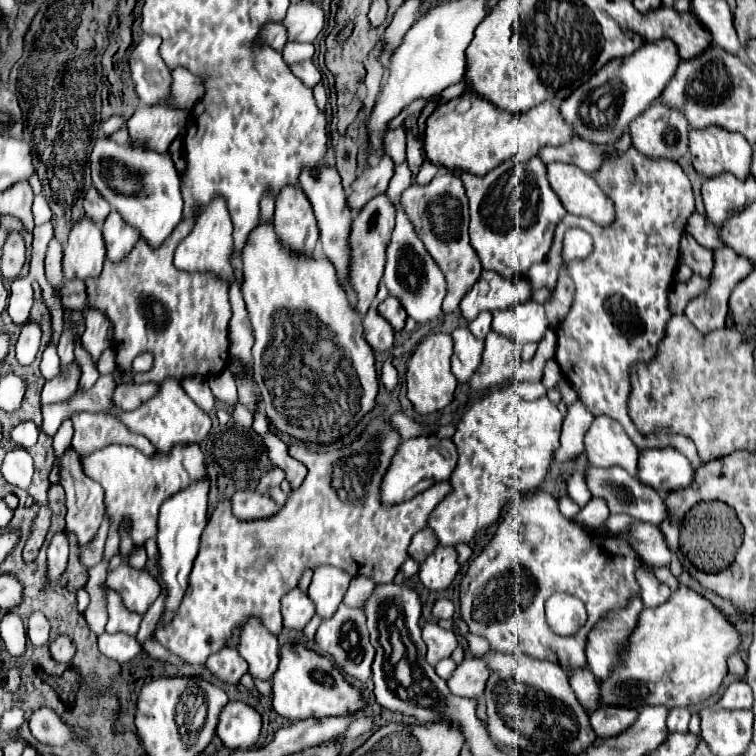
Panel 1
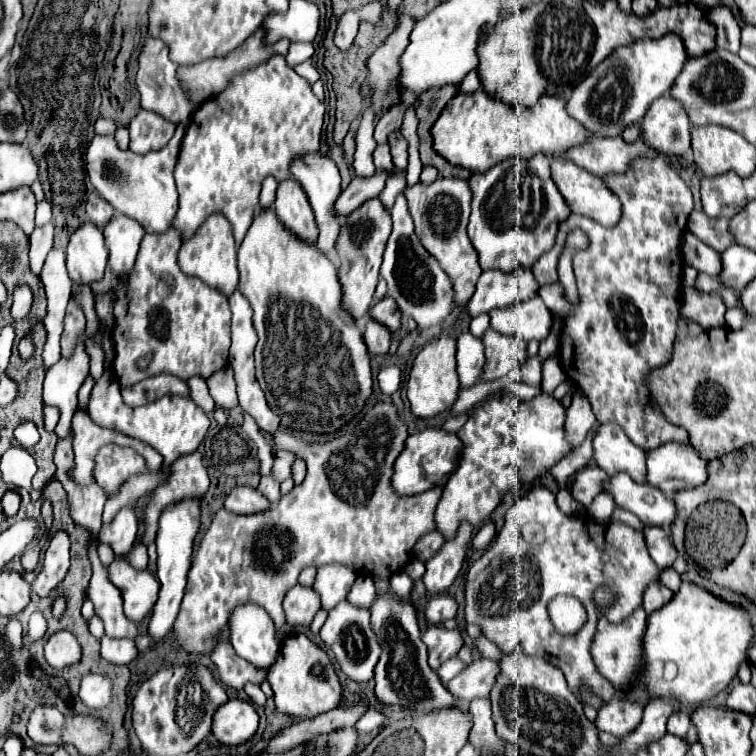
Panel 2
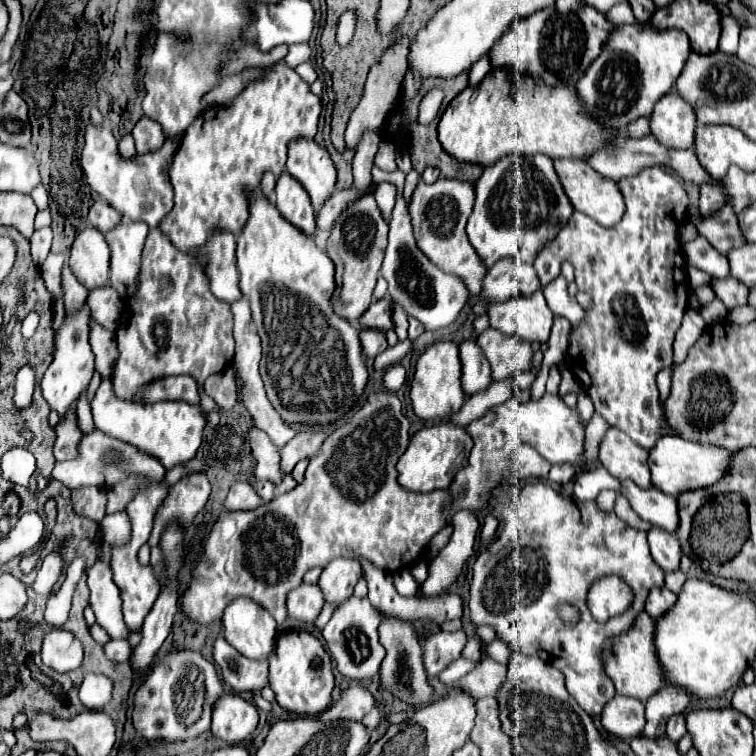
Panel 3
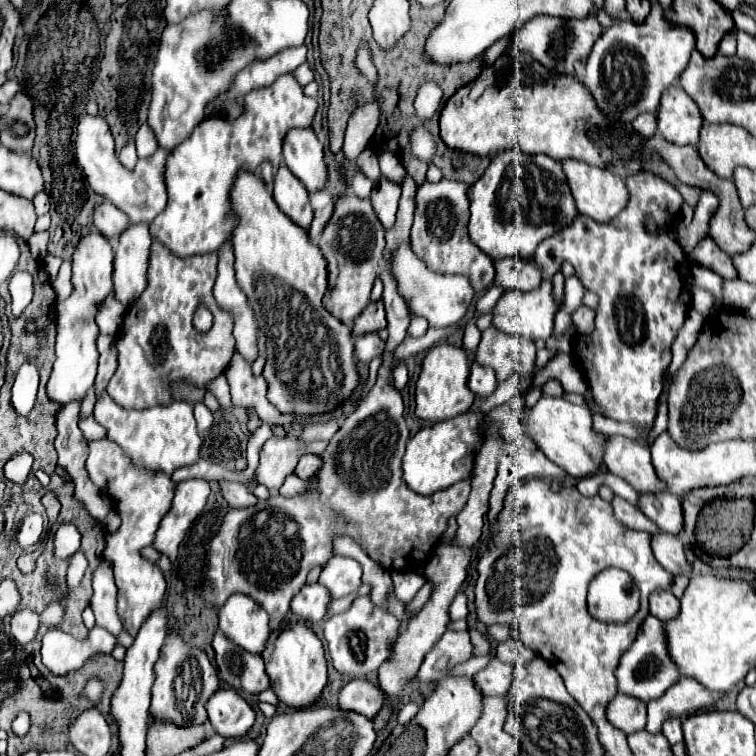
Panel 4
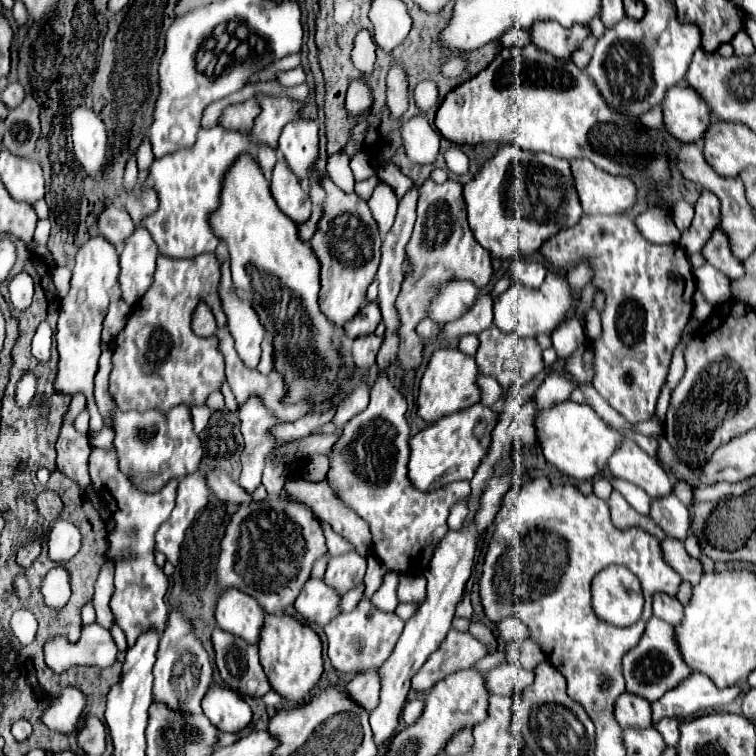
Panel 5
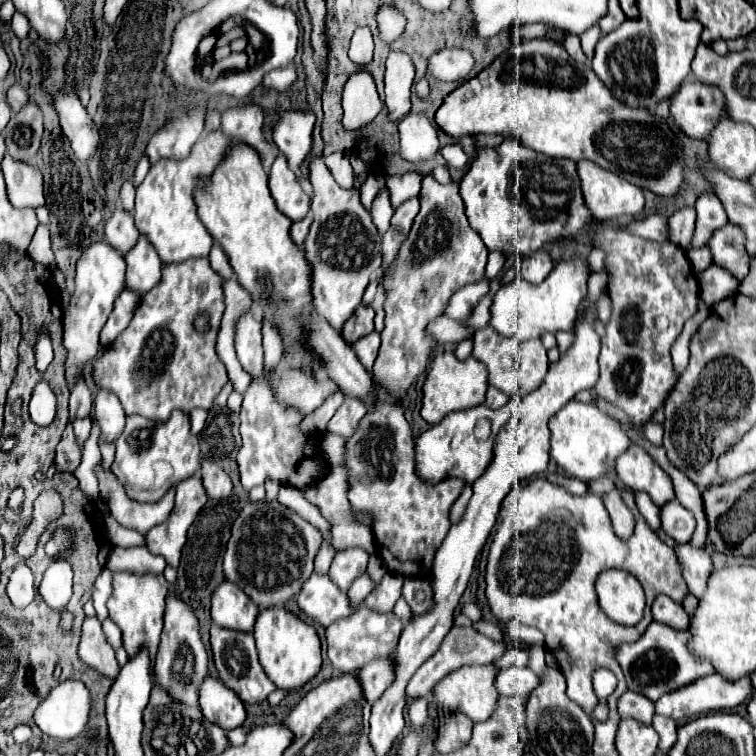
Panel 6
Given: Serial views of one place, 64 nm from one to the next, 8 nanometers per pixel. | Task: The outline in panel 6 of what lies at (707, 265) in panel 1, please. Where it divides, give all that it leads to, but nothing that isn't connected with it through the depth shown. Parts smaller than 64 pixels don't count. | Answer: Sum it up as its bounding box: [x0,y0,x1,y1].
[710,224,750,280]

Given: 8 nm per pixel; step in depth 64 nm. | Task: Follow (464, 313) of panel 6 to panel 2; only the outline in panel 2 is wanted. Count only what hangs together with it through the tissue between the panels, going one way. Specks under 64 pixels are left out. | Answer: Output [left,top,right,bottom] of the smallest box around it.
[380,192,456,330]

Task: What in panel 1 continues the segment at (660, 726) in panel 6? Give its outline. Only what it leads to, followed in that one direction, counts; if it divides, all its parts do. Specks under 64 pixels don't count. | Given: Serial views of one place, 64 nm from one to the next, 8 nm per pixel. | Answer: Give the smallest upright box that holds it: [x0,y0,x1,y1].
[668,708,690,732]

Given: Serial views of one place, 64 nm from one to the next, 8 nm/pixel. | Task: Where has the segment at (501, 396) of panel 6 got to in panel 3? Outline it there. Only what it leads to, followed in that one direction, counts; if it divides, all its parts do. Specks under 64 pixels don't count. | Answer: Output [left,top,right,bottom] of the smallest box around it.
[460,340,492,394]

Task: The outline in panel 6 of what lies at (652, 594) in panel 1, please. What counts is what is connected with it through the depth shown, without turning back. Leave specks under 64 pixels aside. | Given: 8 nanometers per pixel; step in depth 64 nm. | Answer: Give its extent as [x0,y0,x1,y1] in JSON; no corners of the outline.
[652,596,690,630]

